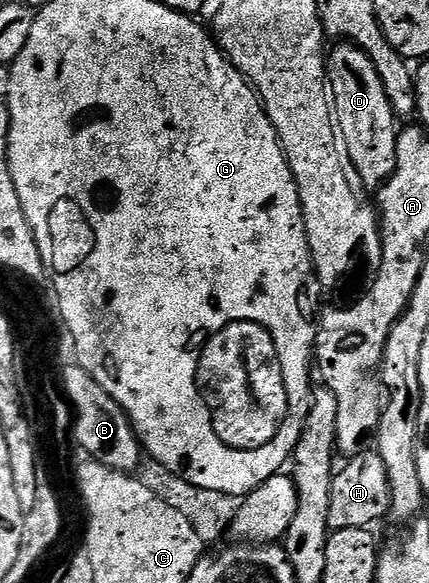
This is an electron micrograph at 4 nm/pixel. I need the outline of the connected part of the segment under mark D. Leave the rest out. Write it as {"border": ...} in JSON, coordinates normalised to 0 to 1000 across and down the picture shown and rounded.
{"border":[[[816,72],[781,79],[788,81],[767,87],[760,103],[760,137],[793,244],[832,310],[846,321],[888,322],[923,288],[930,226],[930,218],[918,216],[923,197],[904,172],[895,137],[886,137],[886,123],[876,123],[876,110],[867,110],[858,89]]]}

